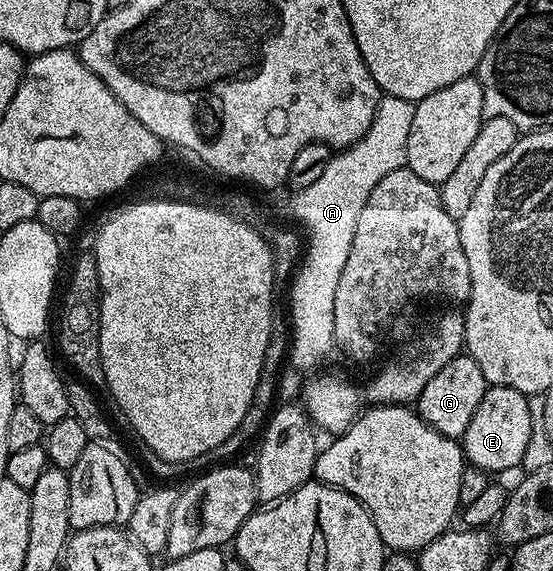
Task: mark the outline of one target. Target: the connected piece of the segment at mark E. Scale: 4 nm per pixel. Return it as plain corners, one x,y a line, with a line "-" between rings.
490,386
486,395
480,400
480,408
476,408
476,416
472,416
472,424
463,432
460,445
465,461
471,466
487,472
494,470
510,470
521,467
524,448
528,448
528,436
532,432
532,416
528,408
527,395
516,392
507,386

